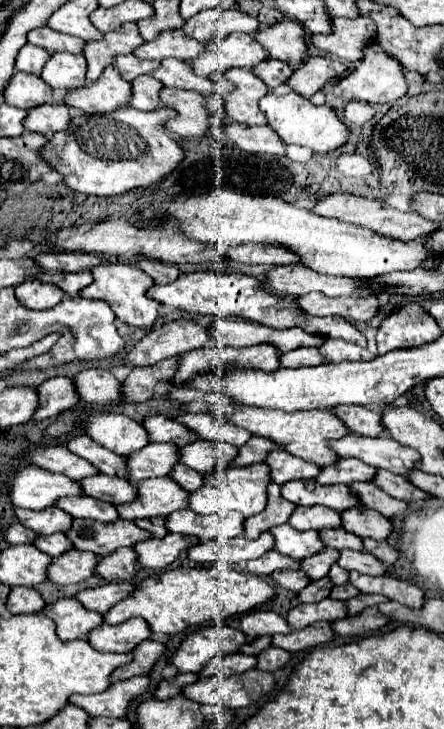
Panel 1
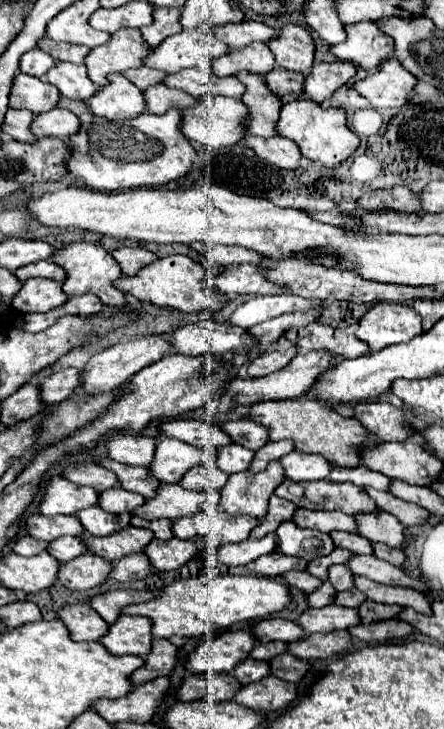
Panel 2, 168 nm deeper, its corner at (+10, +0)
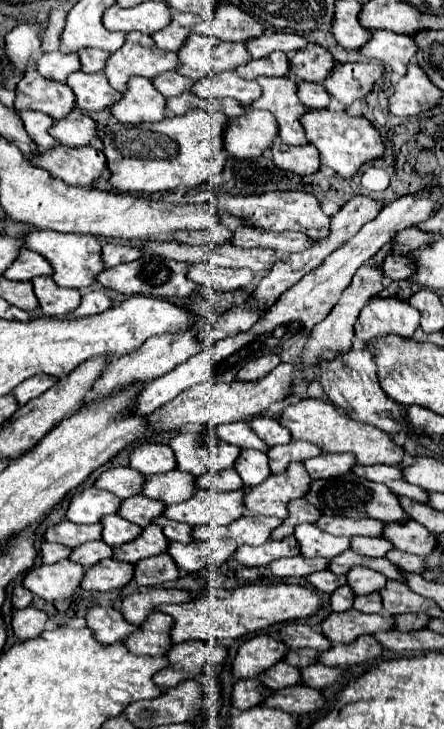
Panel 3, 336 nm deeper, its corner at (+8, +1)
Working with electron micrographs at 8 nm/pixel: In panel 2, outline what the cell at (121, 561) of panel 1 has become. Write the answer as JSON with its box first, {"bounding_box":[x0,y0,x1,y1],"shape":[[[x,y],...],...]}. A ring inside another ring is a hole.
{"bounding_box":[110,552,152,582],"shape":[[[142,552],[128,554],[126,558],[120,558],[118,562],[114,562],[112,566],[114,566],[114,570],[110,570],[110,578],[118,580],[118,582],[142,580],[152,572],[152,566]]]}

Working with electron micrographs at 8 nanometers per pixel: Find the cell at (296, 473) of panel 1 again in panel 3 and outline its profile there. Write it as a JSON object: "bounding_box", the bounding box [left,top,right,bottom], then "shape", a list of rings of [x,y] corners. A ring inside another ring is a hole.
{"bounding_box":[304,453,356,479],"shape":[[[322,453],[318,457],[306,459],[304,465],[312,479],[330,479],[350,473],[352,465],[356,465],[356,459],[352,457],[352,453],[340,453],[340,455]]]}

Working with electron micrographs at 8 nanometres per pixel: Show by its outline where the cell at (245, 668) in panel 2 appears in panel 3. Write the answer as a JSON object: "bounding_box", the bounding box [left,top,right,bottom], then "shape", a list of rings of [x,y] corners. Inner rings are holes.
{"bounding_box":[258,661,302,691],"shape":[[[284,661],[276,663],[274,669],[268,669],[268,671],[262,673],[258,679],[260,679],[268,689],[272,689],[272,691],[296,687],[298,683],[302,683],[300,669],[298,669],[298,667],[292,667],[292,665],[288,665],[288,663],[284,663]]]}

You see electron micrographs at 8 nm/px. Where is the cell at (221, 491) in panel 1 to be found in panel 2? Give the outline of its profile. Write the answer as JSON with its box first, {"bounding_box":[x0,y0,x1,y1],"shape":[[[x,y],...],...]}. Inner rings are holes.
{"bounding_box":[218,462,284,516],"shape":[[[270,462],[264,472],[238,472],[230,474],[230,482],[218,492],[218,504],[236,504],[236,514],[264,516],[268,510],[268,498],[274,488],[284,480],[284,470],[278,462]]]}

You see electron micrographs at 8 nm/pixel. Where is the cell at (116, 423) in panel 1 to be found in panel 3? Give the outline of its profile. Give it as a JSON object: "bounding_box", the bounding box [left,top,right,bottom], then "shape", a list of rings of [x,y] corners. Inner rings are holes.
{"bounding_box":[130,443,176,475],"shape":[[[146,443],[130,455],[132,469],[142,475],[158,475],[176,469],[176,457],[168,445],[162,443]]]}

